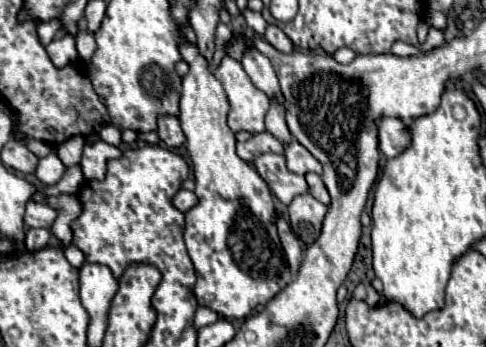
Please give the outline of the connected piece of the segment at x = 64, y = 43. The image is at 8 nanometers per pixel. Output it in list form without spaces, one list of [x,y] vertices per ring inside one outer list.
[[[59,34],[47,48],[47,54],[55,68],[65,68],[67,64],[75,64],[77,60],[77,50],[75,50],[75,40],[73,36]]]

